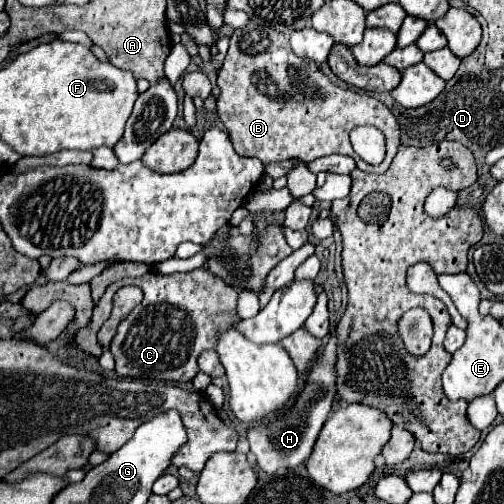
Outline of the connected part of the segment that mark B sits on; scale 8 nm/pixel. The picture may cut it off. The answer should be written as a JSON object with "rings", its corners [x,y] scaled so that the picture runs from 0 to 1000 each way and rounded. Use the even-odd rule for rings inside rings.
{"rings":[[[492,46],[484,58],[464,58],[460,77],[456,77],[456,97],[448,109],[448,121],[433,145],[433,232],[452,256],[452,268],[460,272],[464,296],[480,312],[512,312],[524,327],[548,323],[548,319],[567,319],[567,315],[595,315],[595,319],[623,319],[643,308],[690,308],[706,319],[714,339],[726,343],[766,343],[786,296],[794,288],[794,252],[778,220],[758,208],[750,196],[726,188],[726,185],[706,185],[698,177],[679,177],[663,169],[623,121],[615,117],[595,117],[579,105],[571,77],[536,58],[536,54],[516,54],[508,46]],[[714,248],[742,248],[746,256],[758,260],[766,272],[766,312],[754,327],[734,327],[722,315],[714,315],[698,288],[694,288],[694,260]]]}

